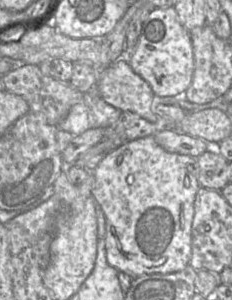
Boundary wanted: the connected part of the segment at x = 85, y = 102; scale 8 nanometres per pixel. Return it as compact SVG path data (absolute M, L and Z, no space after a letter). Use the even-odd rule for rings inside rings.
M97 85L72 106L58 129L79 136L91 128L107 128L116 122L122 111L107 104L99 95Z

